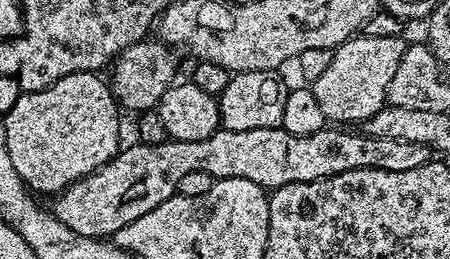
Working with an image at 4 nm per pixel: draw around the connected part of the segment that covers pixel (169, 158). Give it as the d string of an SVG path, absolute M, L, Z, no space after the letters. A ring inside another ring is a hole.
M260 127L260 131L228 131L219 128L208 139L195 141L175 141L167 139L159 145L133 143L119 148L118 153L108 163L101 165L95 173L83 177L81 181L74 181L53 198L52 212L64 227L76 231L81 237L96 237L99 239L113 238L116 231L128 227L140 215L148 215L160 203L164 203L178 191L180 179L192 171L208 171L215 179L248 179L260 188L273 191L284 187L288 183L308 183L319 181L332 175L340 175L344 171L357 169L383 169L384 171L412 171L412 167L420 167L431 160L431 150L420 143L404 143L400 139L376 139L367 133L355 131L345 133L342 127L327 127L316 131L316 135L292 135L280 127L269 129Z

